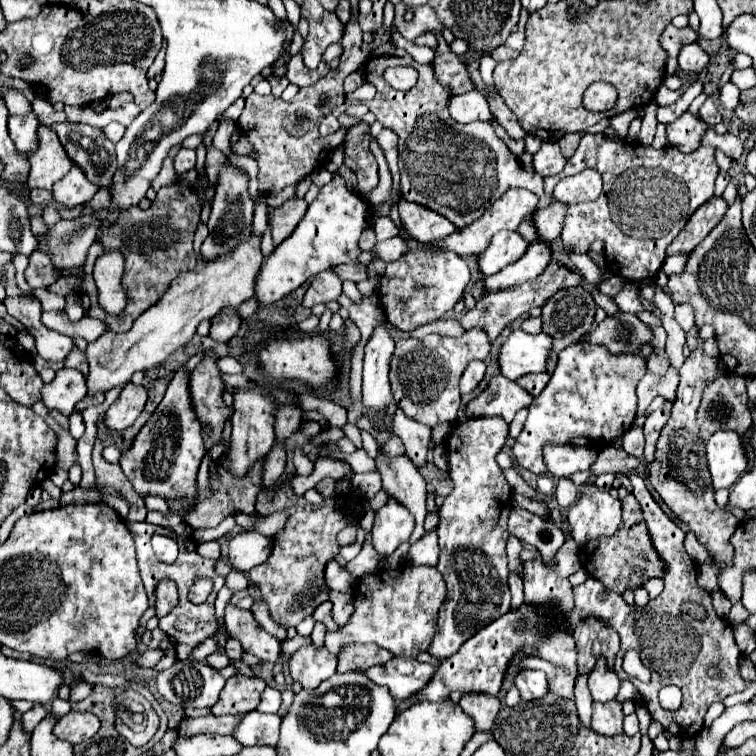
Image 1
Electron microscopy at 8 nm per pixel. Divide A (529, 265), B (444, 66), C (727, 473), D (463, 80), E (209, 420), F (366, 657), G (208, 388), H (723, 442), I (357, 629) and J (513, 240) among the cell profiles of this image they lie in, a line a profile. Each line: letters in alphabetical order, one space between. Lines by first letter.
A
B D
C H
E G
F
I
J

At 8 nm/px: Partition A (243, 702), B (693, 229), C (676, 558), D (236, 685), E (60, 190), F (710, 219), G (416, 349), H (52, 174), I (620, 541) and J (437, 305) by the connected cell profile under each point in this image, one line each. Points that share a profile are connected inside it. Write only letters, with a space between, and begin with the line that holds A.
A D
B F
C
E
G
H
I
J

